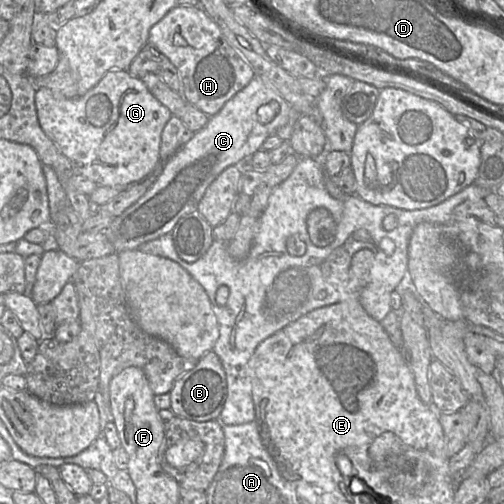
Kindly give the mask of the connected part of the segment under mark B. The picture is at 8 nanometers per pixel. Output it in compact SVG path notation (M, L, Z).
M213 351L205 353L190 371L174 383L170 394L170 409L175 417L204 422L217 420L227 398L227 380L221 360Z

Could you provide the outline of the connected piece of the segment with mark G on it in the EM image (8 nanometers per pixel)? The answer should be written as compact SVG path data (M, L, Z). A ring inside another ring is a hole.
M125 70L107 72L97 85L84 96L64 98L48 88L38 88L35 106L39 124L44 133L68 158L76 174L99 187L131 187L151 175L160 161L160 145L163 129L173 116L149 91L145 83Z

